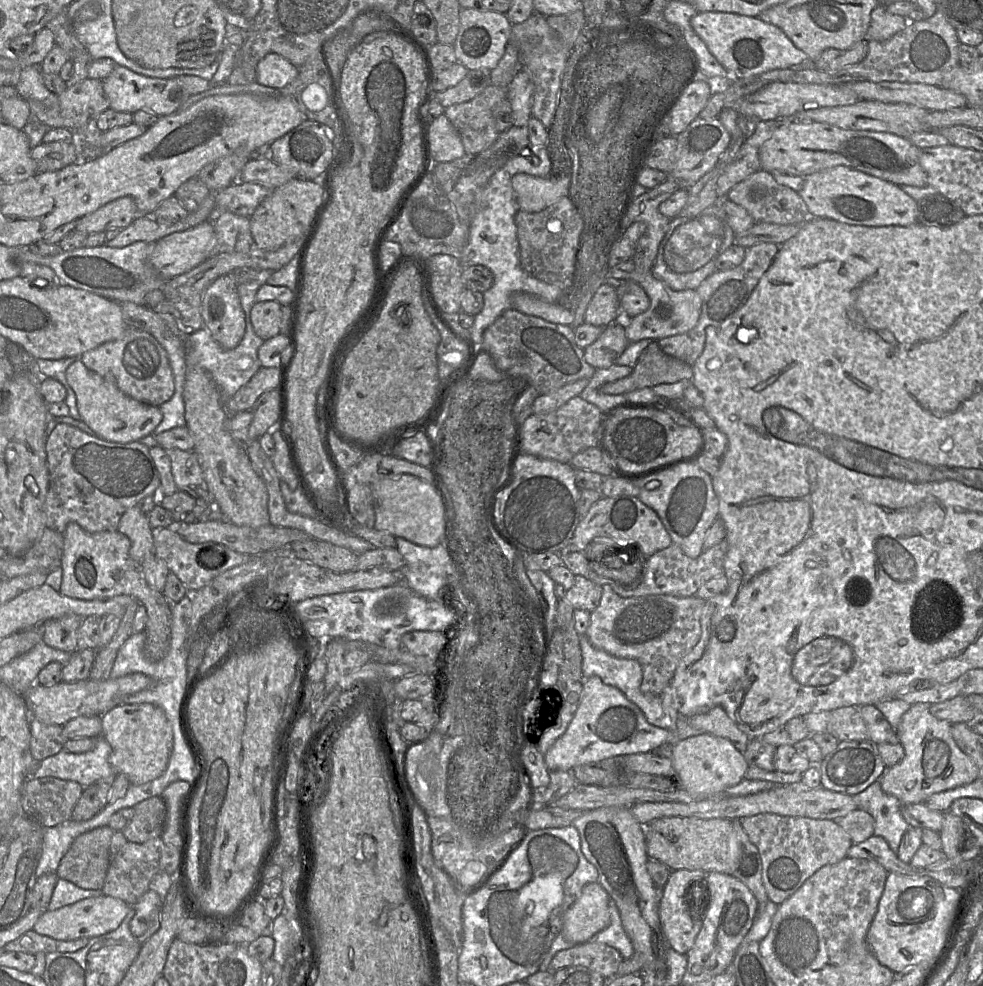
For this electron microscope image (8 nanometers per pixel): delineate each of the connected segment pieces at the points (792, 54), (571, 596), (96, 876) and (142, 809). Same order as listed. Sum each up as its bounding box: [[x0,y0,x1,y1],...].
[[690,12,811,78],[556,575,602,612],[56,826,114,890],[121,797,166,843]]

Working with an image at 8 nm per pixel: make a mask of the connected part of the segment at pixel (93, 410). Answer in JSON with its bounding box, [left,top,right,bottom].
[65,358,163,444]

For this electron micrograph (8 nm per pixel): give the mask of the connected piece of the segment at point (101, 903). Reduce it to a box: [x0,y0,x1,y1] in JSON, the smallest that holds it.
[33,895,130,941]

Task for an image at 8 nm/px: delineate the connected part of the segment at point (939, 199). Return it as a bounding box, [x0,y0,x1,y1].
[917,193,967,228]

